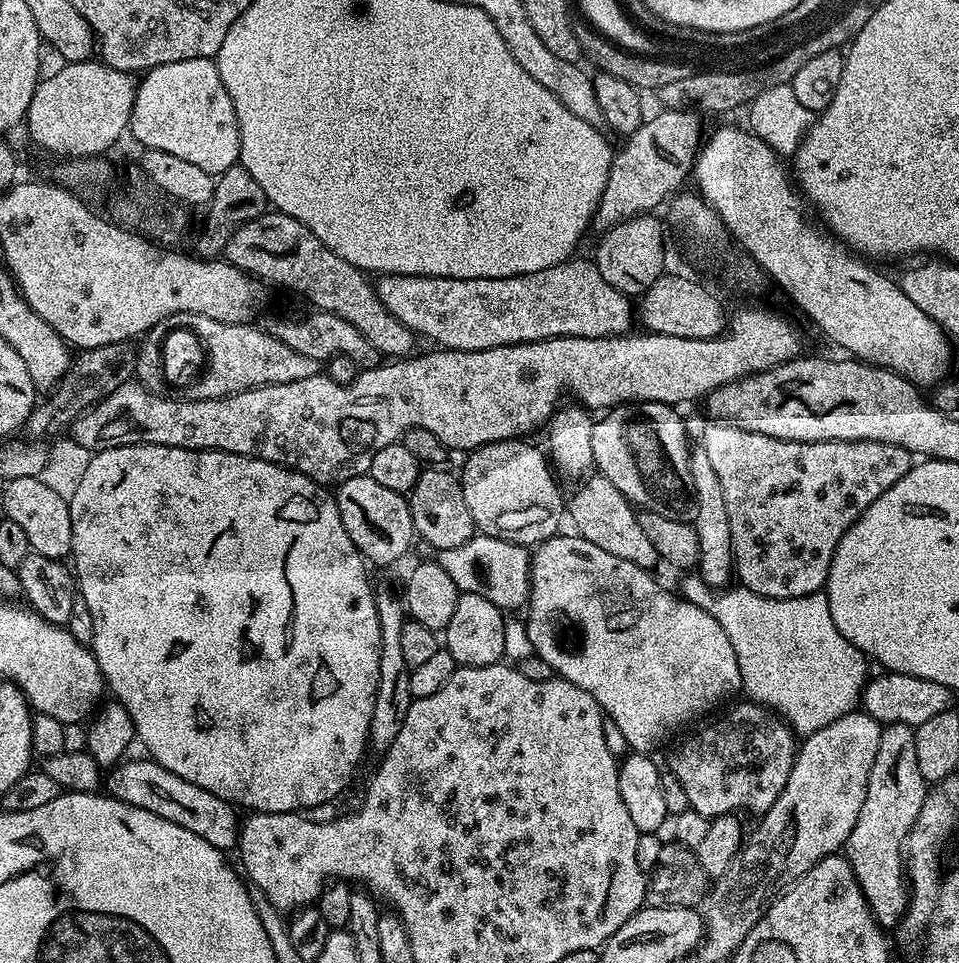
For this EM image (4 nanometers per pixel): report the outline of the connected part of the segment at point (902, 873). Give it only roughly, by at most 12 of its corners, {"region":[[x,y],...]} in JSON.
{"region":[[915,727],[881,729],[842,849],[885,930],[908,909],[904,844],[930,791]]}

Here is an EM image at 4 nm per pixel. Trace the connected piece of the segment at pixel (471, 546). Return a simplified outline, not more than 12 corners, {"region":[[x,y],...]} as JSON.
{"region":[[475,534],[434,559],[460,593],[523,609],[525,545]]}

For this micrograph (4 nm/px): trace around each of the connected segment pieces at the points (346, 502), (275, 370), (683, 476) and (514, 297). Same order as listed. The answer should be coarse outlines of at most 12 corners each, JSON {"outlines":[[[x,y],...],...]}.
{"outlines":[[[367,474],[335,489],[350,542],[369,565],[414,541],[405,493]],[[189,312],[163,321],[193,330],[204,348],[188,401],[319,375],[299,354],[254,324]],[[617,404],[594,458],[633,506],[695,521],[684,420]],[[591,259],[510,278],[380,276],[382,306],[454,352],[631,333]]]}

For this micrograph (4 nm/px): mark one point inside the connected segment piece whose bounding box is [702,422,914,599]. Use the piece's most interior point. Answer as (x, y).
(789, 504)

